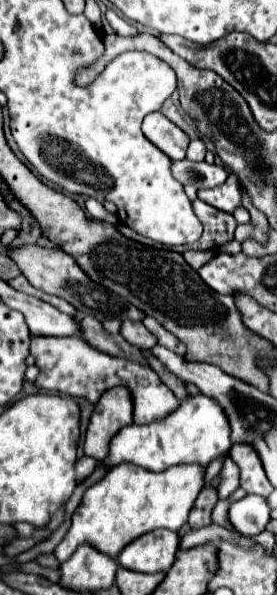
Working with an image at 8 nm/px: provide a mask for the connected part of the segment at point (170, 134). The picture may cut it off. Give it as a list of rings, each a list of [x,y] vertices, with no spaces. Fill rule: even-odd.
[[[152,112],[144,118],[142,132],[170,160],[184,160],[186,158],[186,148],[190,144],[188,134],[184,134],[174,122],[170,122],[160,112]]]

